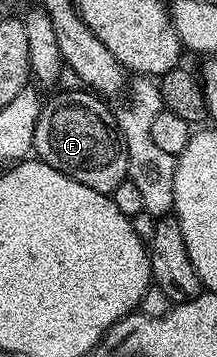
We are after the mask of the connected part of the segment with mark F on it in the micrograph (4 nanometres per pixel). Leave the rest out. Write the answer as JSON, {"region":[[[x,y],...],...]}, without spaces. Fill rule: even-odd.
{"region":[[[86,88],[58,94],[38,112],[33,153],[37,161],[46,162],[61,174],[107,196],[127,181],[129,160],[126,146],[120,140],[116,114],[105,106],[99,95]]]}

